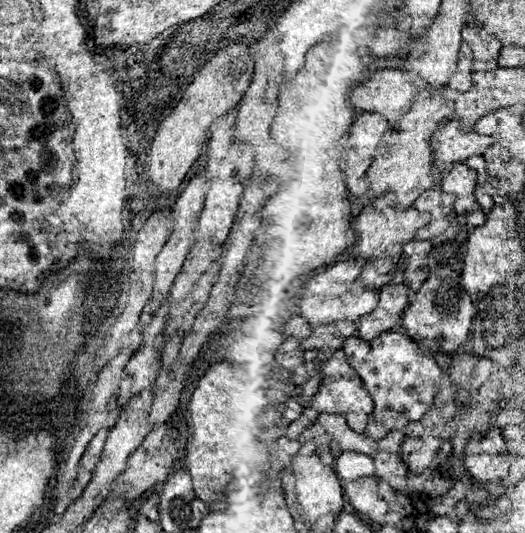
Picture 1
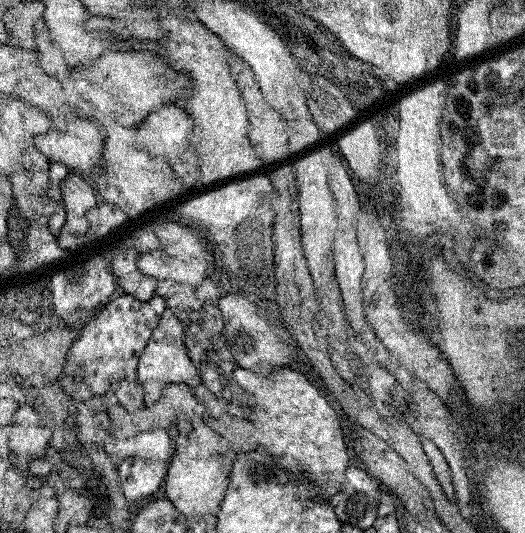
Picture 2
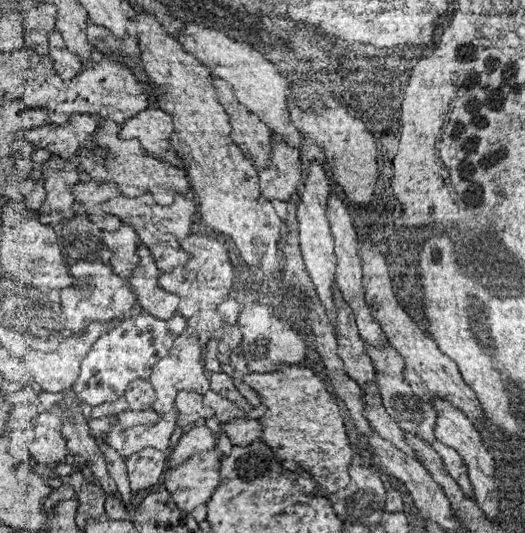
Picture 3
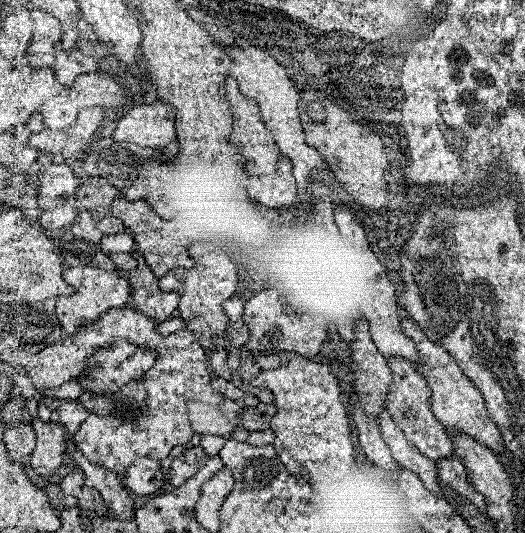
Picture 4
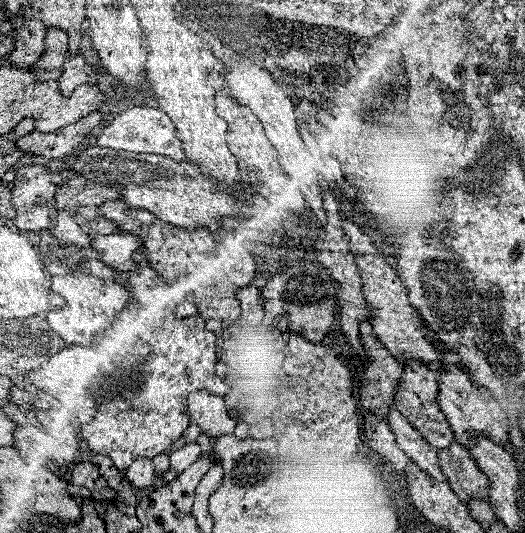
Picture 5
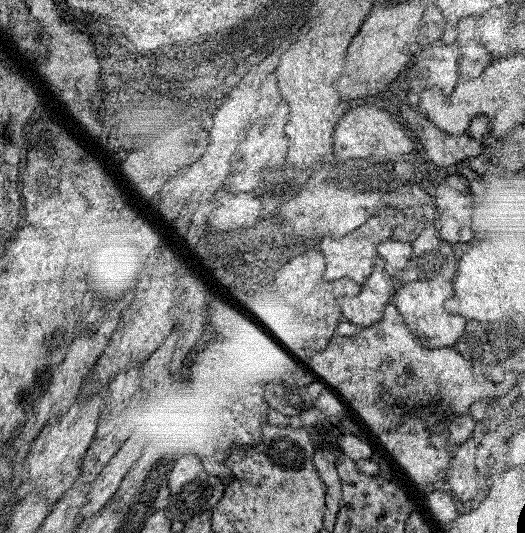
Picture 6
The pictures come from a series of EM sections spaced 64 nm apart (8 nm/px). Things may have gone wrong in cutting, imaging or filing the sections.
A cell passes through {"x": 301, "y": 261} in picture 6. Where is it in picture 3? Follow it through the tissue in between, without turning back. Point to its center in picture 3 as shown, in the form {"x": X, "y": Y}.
{"x": 203, "y": 283}

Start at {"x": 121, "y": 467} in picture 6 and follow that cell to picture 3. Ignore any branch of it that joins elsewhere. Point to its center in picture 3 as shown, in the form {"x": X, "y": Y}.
{"x": 382, "y": 423}

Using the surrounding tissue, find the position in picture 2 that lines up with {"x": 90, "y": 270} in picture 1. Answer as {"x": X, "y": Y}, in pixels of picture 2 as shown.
{"x": 430, "y": 278}

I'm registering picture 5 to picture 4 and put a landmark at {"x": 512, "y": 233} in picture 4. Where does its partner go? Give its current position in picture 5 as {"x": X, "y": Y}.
{"x": 524, "y": 238}

